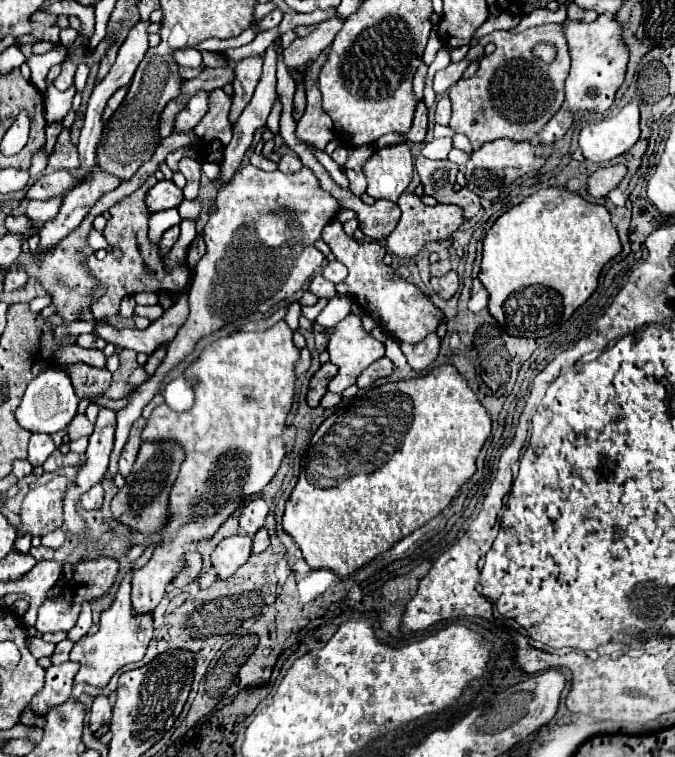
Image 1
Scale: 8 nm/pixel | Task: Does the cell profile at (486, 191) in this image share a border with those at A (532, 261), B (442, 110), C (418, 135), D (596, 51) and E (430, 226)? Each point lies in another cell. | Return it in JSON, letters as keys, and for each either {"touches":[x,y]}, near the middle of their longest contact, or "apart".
{"A":"apart","B":"apart","C":"apart","D":{"touches":[543,144]},"E":"apart"}

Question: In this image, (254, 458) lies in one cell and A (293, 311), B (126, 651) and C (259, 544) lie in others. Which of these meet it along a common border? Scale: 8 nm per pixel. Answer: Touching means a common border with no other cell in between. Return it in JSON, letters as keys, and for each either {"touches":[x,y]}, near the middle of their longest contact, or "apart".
{"A":{"touches":[287,325]},"B":{"touches":[131,599]},"C":"apart"}

